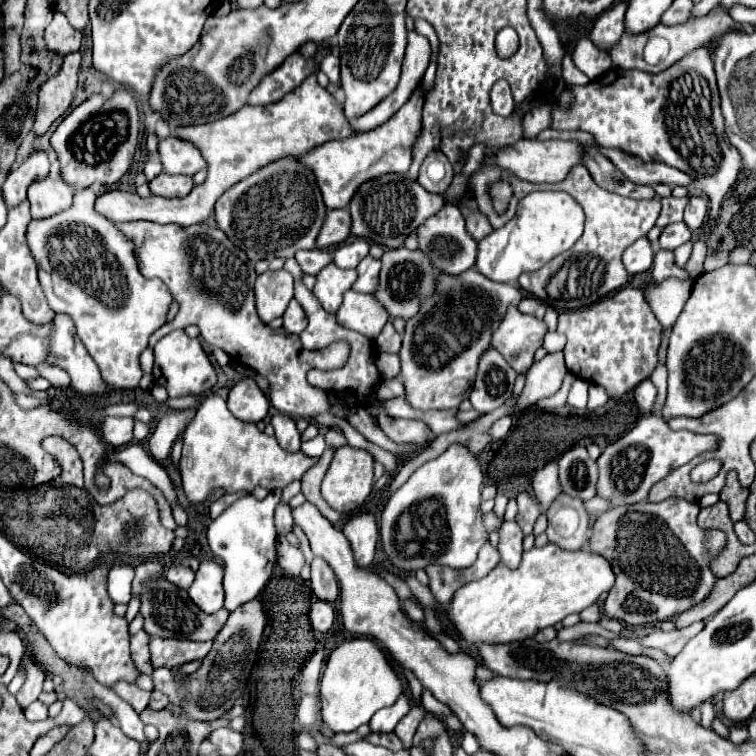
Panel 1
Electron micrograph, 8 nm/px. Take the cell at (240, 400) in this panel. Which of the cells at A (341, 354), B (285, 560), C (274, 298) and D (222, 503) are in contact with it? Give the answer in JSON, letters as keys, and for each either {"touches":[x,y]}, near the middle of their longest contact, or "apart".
{"A":{"touches":[269,401]},"B":"apart","C":"apart","D":"apart"}

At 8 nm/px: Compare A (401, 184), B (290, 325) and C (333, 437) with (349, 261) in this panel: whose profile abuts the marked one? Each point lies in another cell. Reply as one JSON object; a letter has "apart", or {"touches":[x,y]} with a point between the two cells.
{"A":{"touches":[365,239]},"B":"apart","C":"apart"}

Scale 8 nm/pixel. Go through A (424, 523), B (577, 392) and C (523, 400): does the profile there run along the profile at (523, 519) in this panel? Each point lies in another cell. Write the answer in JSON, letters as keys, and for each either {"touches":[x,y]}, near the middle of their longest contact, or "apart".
{"A":"apart","B":"apart","C":"apart"}

